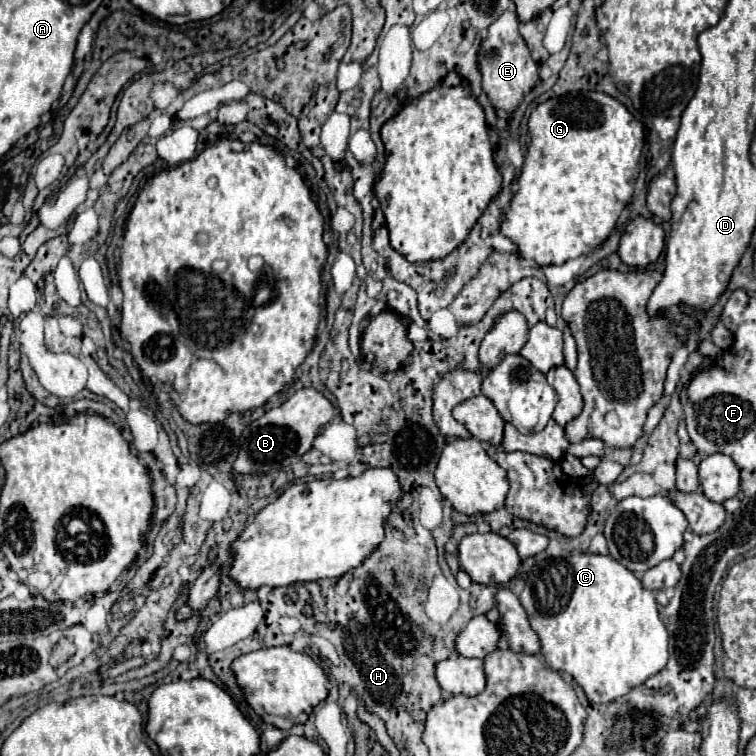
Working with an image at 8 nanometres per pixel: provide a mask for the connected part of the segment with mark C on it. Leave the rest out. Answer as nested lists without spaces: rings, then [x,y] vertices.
[[[565,554],[561,558],[541,558],[531,568],[519,600],[527,612],[531,628],[541,640],[541,654],[549,668],[567,672],[597,704],[613,702],[649,676],[661,672],[669,658],[669,634],[661,612],[674,594],[673,588],[647,590],[641,580],[609,554]]]

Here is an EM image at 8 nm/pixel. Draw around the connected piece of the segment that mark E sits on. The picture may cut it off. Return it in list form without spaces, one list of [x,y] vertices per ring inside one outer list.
[[[503,12],[489,28],[487,28],[487,36],[481,42],[481,50],[479,50],[479,70],[483,76],[483,90],[489,98],[489,102],[505,112],[513,112],[523,96],[537,84],[539,80],[539,66],[537,62],[531,58],[529,48],[523,40],[523,36],[519,34],[519,20],[515,12]]]

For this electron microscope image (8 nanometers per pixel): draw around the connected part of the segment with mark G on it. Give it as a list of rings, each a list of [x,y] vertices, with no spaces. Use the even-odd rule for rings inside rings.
[[[589,90],[589,92],[569,92],[569,94],[555,96],[555,98],[549,98],[549,100],[541,102],[541,104],[537,104],[535,110],[529,116],[527,126],[529,126],[531,142],[527,146],[527,154],[523,158],[523,168],[521,168],[521,174],[517,178],[517,192],[513,194],[513,198],[509,202],[509,210],[505,212],[505,216],[501,220],[499,232],[503,236],[507,236],[509,240],[513,240],[513,244],[517,246],[517,252],[519,252],[521,258],[533,260],[537,266],[563,264],[563,262],[567,262],[571,258],[595,252],[601,246],[601,242],[613,232],[613,228],[615,228],[615,224],[619,220],[619,214],[623,212],[625,204],[631,202],[631,198],[633,198],[633,180],[637,180],[641,170],[645,168],[645,128],[643,128],[643,124],[639,120],[635,120],[631,116],[631,112],[619,100],[615,100],[613,96]]]

